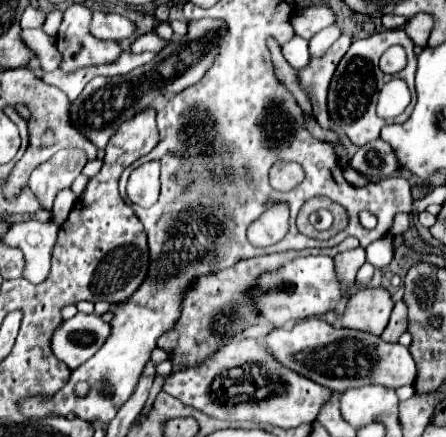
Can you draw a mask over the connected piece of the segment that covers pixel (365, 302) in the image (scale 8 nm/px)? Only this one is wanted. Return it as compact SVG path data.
M376 287L354 293L346 307L348 309L344 311L342 327L382 335L382 329L388 325L394 303L384 287Z

